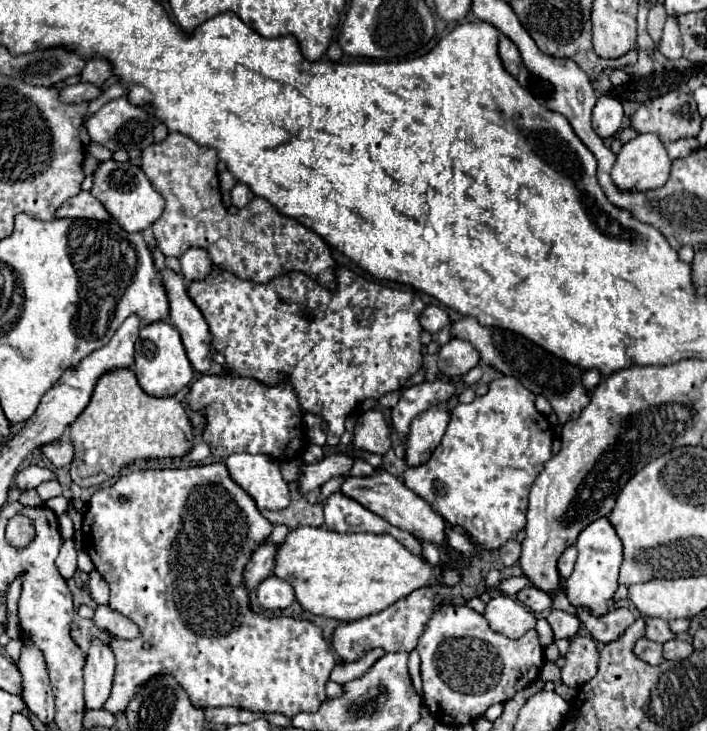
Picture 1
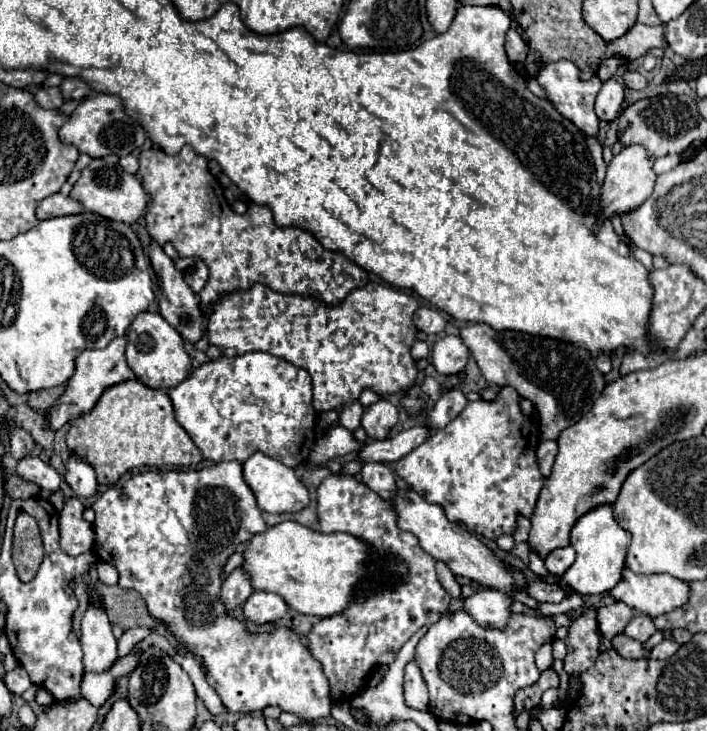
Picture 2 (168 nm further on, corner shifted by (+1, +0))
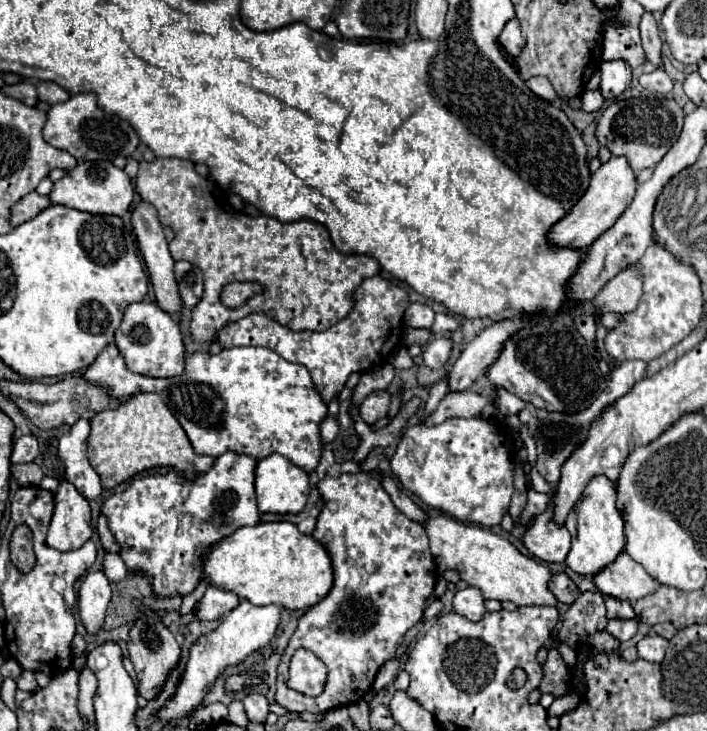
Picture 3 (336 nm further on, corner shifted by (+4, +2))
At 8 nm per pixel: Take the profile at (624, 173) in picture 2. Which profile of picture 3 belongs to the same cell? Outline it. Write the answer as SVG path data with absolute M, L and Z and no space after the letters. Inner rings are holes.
M612 157L610 161L602 163L602 167L596 173L592 173L590 187L586 189L582 199L574 205L574 209L552 227L548 239L554 245L562 245L562 247L590 247L602 233L606 233L618 221L618 217L632 203L636 191L638 191L638 181L628 159Z

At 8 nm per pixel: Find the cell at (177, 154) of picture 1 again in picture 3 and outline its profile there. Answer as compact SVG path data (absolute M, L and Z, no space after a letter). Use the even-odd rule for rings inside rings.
M190 159L140 161L136 191L142 201L154 205L160 223L174 231L176 237L170 243L174 261L188 259L204 273L206 289L192 309L190 331L194 341L212 343L220 327L254 311L262 311L294 331L324 331L348 315L358 283L380 273L374 257L340 255L320 223L306 219L280 223L268 215L238 217L230 213L222 189L198 175ZM234 281L256 281L266 291L252 295L242 307L230 309L222 305L220 293Z

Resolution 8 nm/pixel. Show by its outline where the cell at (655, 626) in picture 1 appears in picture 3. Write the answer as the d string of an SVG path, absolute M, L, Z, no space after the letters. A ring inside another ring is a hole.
M610 619L606 625L606 631L620 641L630 641L638 631L638 621L636 619Z

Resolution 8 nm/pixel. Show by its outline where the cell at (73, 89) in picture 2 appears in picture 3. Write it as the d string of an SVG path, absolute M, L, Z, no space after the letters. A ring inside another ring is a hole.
M42 81L42 83L36 85L36 89L38 89L40 101L46 101L46 103L50 103L50 105L70 99L70 93L68 93L64 87L56 85L54 81Z

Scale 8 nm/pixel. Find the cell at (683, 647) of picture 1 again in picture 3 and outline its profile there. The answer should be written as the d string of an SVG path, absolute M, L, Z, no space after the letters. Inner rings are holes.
M646 635L640 643L638 643L638 657L646 659L646 661L654 661L660 663L664 659L664 651L668 647L668 639L660 637L660 635Z

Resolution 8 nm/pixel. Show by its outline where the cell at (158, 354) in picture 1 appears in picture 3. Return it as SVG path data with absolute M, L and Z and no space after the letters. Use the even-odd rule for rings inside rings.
M156 303L128 305L124 319L116 331L116 345L130 371L146 377L178 377L184 371L186 351L178 323Z

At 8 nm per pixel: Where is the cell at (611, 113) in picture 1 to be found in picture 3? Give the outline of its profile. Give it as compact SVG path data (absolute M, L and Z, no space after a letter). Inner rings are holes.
M610 61L600 65L600 73L602 73L600 93L606 101L614 101L626 89L626 85L632 79L630 71L632 71L630 65L624 61Z

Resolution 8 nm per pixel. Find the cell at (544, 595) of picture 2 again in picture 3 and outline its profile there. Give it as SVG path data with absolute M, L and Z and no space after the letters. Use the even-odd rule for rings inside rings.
M556 573L550 579L550 591L552 595L560 601L560 603L574 603L580 597L578 587L570 581L570 577L566 573Z

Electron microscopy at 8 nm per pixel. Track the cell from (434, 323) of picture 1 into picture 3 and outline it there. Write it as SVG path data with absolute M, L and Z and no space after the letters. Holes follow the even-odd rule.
M410 303L404 315L406 327L416 327L416 329L432 329L434 323L434 309L424 305L424 303Z

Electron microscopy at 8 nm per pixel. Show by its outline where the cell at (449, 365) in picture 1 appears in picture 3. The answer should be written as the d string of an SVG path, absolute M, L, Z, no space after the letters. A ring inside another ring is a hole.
M450 337L432 339L422 353L424 365L428 365L430 369L442 369L450 357L450 351L452 351L452 339Z

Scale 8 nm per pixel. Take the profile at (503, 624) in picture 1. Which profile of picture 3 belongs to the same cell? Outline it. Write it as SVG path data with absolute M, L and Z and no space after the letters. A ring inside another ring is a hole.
M476 587L460 589L454 595L452 605L454 605L454 611L458 611L458 615L464 615L470 621L480 621L486 615L484 595Z

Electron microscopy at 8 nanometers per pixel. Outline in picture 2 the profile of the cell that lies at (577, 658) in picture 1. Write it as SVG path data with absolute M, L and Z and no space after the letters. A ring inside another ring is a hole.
M587 607L583 615L571 621L565 657L565 671L569 675L581 675L599 657L599 623L595 617L595 607Z

